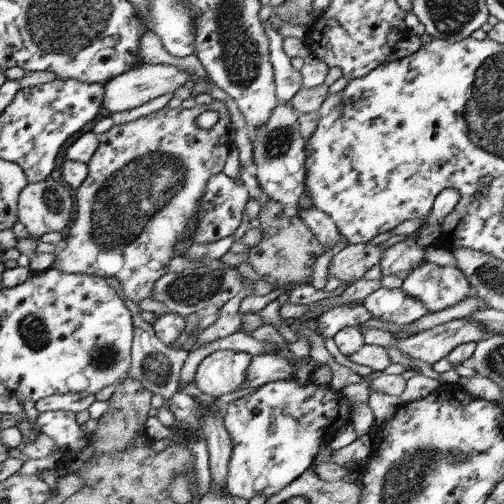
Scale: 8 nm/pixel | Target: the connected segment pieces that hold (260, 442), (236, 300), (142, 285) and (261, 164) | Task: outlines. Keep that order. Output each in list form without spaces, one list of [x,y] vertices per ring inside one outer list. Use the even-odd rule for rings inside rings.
[[[277,380],[253,390],[251,394],[237,398],[223,405],[222,424],[231,440],[231,456],[227,462],[225,491],[233,498],[249,500],[263,495],[265,500],[281,492],[289,482],[300,476],[315,459],[319,449],[328,446],[335,432],[350,421],[349,414],[353,404],[338,390],[330,386],[314,386],[309,381],[305,384],[289,380]]]
[[[236,295],[228,302],[223,303],[223,306],[218,310],[217,320],[197,334],[192,350],[203,346],[203,344],[209,344],[209,342],[213,342],[217,338],[223,338],[223,336],[229,336],[229,334],[234,334],[237,333],[237,330],[241,330],[241,320],[238,315],[238,308],[241,302],[242,299]]]
[[[217,100],[208,105],[195,105],[190,109],[182,107],[165,108],[161,107],[159,110],[152,112],[151,114],[139,117],[137,120],[125,123],[112,125],[107,131],[96,135],[98,140],[97,148],[95,152],[92,152],[91,158],[86,162],[88,170],[85,180],[73,191],[73,199],[77,210],[69,226],[69,234],[62,241],[65,243],[65,247],[62,250],[56,251],[55,258],[53,258],[53,264],[51,268],[57,270],[57,272],[63,272],[63,274],[85,274],[91,276],[99,276],[99,278],[116,278],[117,282],[121,284],[123,294],[131,302],[137,304],[141,300],[151,298],[153,299],[153,286],[155,282],[167,274],[168,262],[173,259],[174,245],[181,239],[181,234],[185,230],[187,224],[191,224],[196,219],[196,208],[198,206],[197,201],[203,194],[203,187],[207,182],[207,179],[212,174],[218,173],[224,167],[224,162],[227,156],[227,151],[233,145],[232,135],[228,132],[229,115],[225,106]],[[213,111],[218,114],[218,119],[213,126],[210,126],[207,130],[199,128],[195,124],[195,119],[202,112]]]
[[[289,101],[277,102],[262,127],[257,127],[255,132],[251,129],[249,133],[249,138],[252,138],[249,141],[252,144],[252,166],[257,184],[264,196],[280,202],[283,206],[297,206],[304,191],[305,143],[299,133],[298,115]]]

